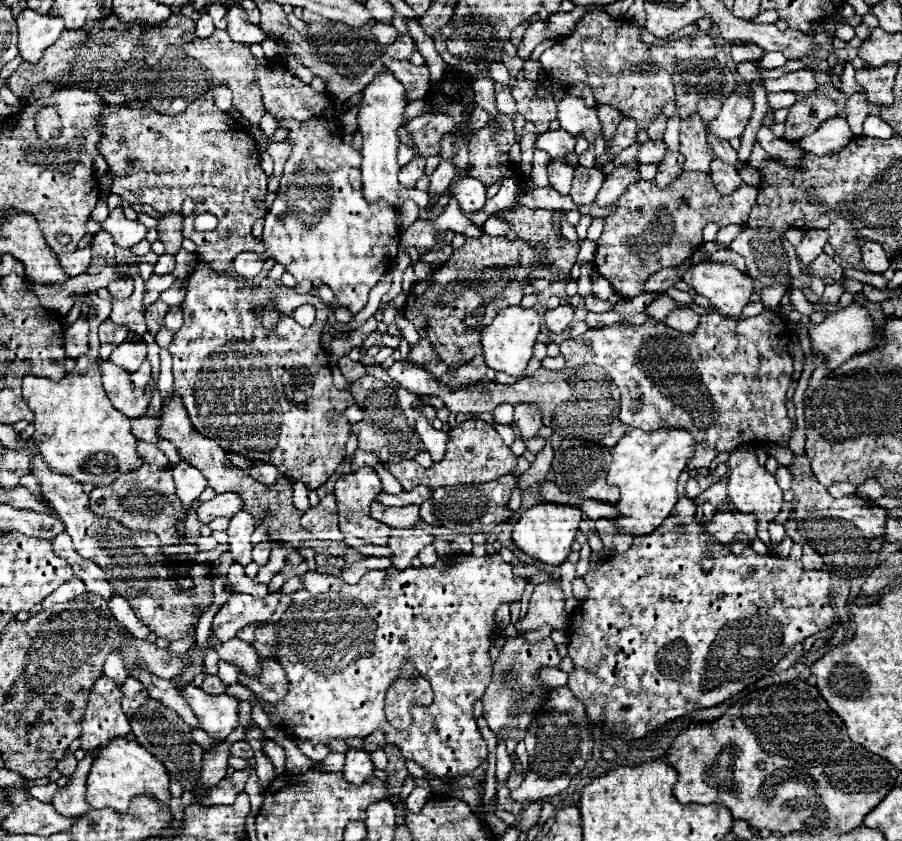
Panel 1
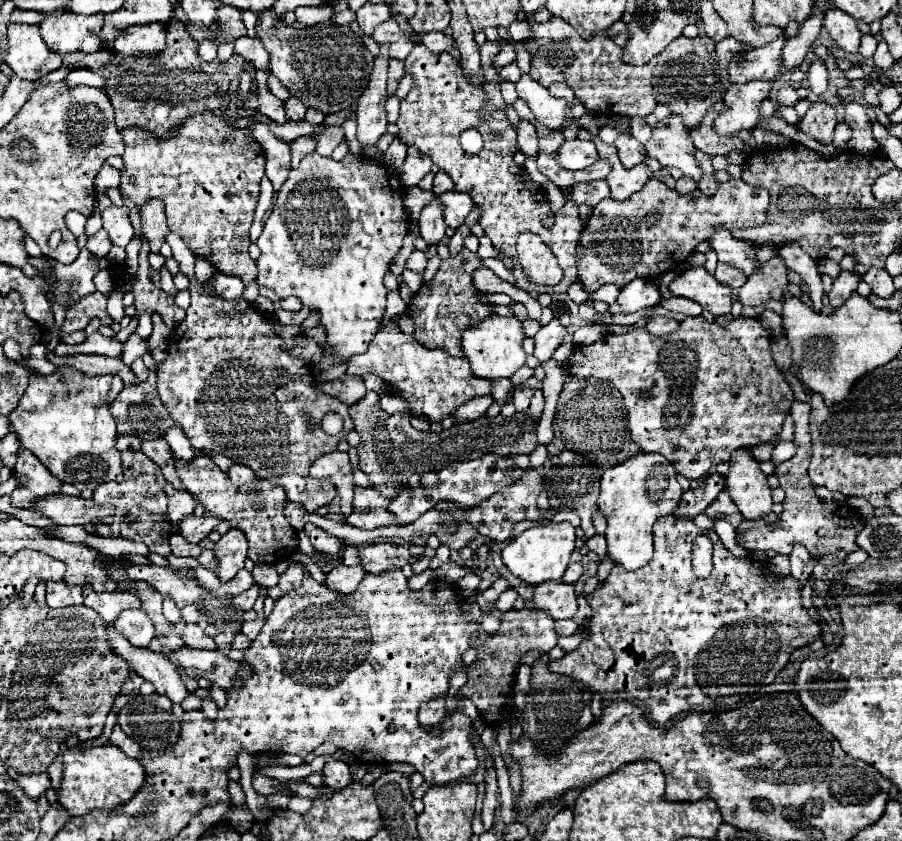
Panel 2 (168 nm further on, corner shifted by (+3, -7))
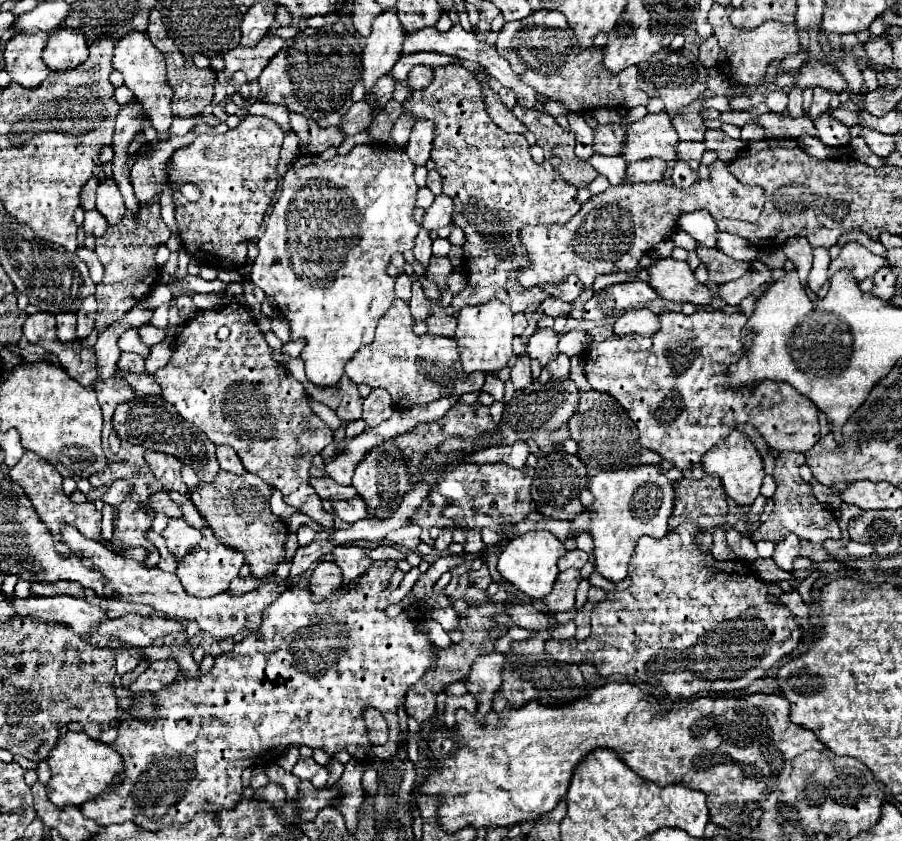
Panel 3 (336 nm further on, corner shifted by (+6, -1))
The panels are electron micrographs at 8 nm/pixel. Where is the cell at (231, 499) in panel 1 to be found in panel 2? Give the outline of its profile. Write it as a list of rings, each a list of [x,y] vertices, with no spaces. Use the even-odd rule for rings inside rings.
[[[187,515],[187,517],[181,521],[179,535],[185,537],[185,541],[189,541],[189,543],[199,543],[201,539],[205,539],[205,537],[213,531],[213,527],[215,527],[219,521],[221,521],[221,519],[211,517],[211,515],[201,515],[201,517]]]

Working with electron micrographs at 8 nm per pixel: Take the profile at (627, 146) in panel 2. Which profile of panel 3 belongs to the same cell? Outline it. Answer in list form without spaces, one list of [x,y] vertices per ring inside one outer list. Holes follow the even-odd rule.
[[[608,123],[608,125],[598,125],[594,129],[594,151],[604,153],[604,155],[622,155],[624,139],[626,139],[626,129],[618,123]]]

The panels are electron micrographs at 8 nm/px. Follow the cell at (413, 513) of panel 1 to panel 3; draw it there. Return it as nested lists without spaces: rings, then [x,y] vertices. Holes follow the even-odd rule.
[[[354,497],[354,499],[346,499],[346,501],[334,501],[334,513],[346,521],[346,523],[356,523],[360,519],[370,517],[368,509],[366,509],[366,501],[362,501],[362,497]]]

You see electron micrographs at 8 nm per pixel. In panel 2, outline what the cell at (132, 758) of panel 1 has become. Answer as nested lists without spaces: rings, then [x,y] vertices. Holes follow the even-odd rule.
[[[101,745],[89,749],[65,749],[63,753],[63,781],[57,789],[57,803],[79,817],[93,809],[117,809],[127,803],[145,783],[145,771],[137,759],[127,757],[115,745]]]

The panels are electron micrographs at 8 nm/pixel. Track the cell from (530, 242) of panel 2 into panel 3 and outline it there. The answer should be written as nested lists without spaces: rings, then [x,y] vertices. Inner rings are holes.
[[[722,161],[710,165],[708,181],[696,181],[688,189],[676,189],[664,181],[608,187],[604,193],[590,197],[566,225],[522,227],[520,243],[526,251],[526,263],[516,269],[516,281],[528,289],[544,283],[558,283],[568,275],[576,275],[584,287],[592,287],[598,275],[638,269],[638,263],[646,253],[672,237],[682,213],[706,209],[716,221],[730,217],[756,223],[762,207],[762,187],[742,185]]]

